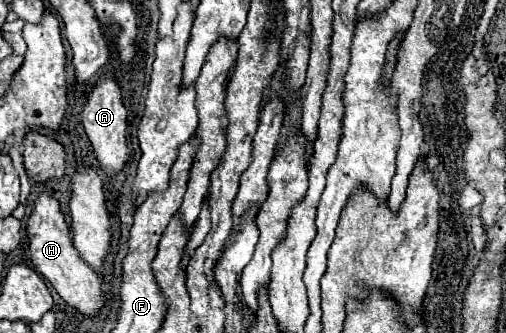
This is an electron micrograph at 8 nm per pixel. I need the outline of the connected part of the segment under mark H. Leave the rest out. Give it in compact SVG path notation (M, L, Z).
M41 192L33 200L33 212L27 218L27 236L29 236L31 262L37 268L37 272L41 272L41 276L53 284L53 288L67 304L75 306L85 316L95 316L97 310L103 306L101 282L95 270L87 266L85 260L75 250L73 240L69 236L69 228L65 224L65 216L59 208L59 202L51 194Z

